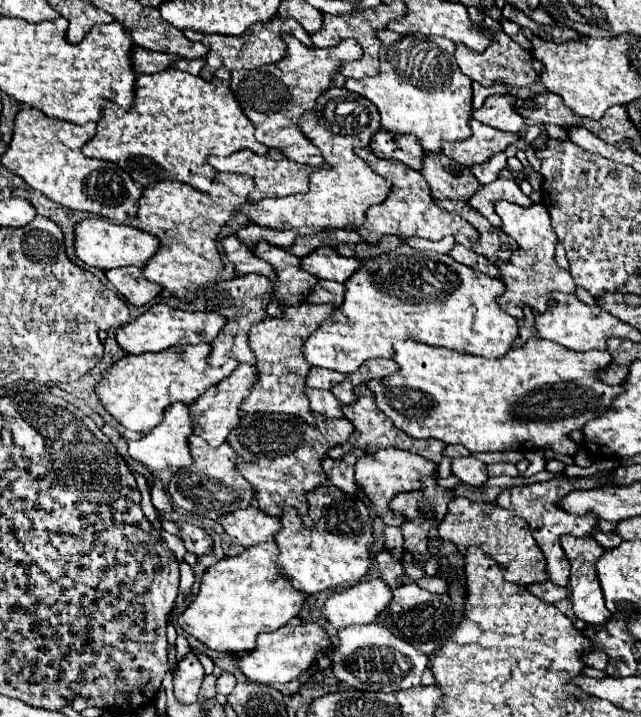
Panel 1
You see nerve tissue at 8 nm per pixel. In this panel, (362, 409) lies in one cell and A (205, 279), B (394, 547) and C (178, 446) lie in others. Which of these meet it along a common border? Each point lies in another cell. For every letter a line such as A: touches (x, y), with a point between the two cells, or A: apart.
A: apart
B: apart
C: apart

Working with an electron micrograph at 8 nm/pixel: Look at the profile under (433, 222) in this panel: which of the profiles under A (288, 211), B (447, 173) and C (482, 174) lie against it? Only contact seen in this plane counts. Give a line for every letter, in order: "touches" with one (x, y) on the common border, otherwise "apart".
A: touches (382, 200)
B: touches (427, 185)
C: apart

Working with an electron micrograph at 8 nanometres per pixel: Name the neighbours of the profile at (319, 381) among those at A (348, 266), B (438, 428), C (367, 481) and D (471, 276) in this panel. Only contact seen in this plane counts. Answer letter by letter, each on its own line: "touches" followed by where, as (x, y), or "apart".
A: apart
B: apart
C: apart
D: touches (328, 369)

